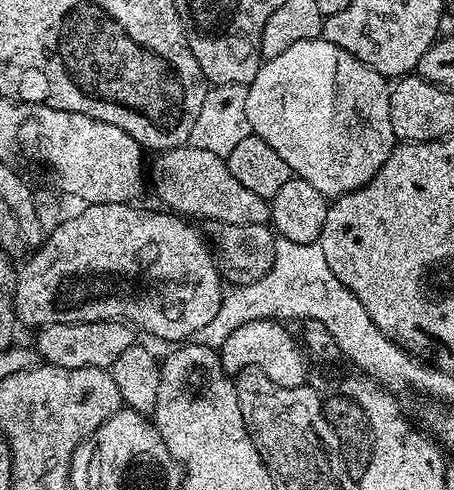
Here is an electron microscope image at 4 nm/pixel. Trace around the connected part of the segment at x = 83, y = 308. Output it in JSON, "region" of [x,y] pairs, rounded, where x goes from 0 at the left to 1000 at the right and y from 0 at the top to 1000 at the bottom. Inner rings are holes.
{"region":[[[196,414],[192,418],[178,420],[174,427],[176,433],[170,439],[152,437],[148,443],[134,451],[119,469],[104,473],[97,498],[90,504],[77,506],[59,522],[62,539],[51,547],[42,547],[37,565],[35,565],[35,647],[46,661],[53,659],[68,671],[86,671],[99,667],[101,663],[119,663],[121,659],[196,659],[198,655],[260,655],[262,659],[278,659],[289,663],[302,678],[315,680],[319,676],[326,684],[337,684],[344,692],[396,692],[388,696],[410,696],[416,694],[423,686],[430,686],[445,671],[445,663],[463,663],[463,655],[485,629],[485,620],[493,616],[493,596],[498,592],[496,571],[489,567],[485,549],[476,541],[476,524],[463,502],[460,490],[452,486],[447,478],[441,480],[421,463],[425,457],[416,453],[412,445],[399,443],[385,435],[363,435],[359,429],[352,431],[315,431],[313,424],[300,422],[308,418],[293,418],[291,414]]]}

